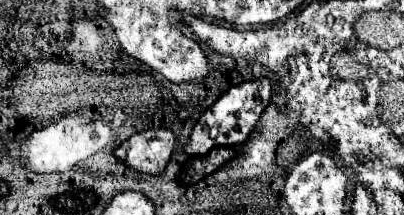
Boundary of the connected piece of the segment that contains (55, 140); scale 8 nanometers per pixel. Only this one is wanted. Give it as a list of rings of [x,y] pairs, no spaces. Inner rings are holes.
[[[67,116],[67,118],[61,118],[57,124],[51,124],[43,130],[33,132],[21,144],[21,154],[25,158],[25,168],[29,168],[31,172],[39,172],[39,174],[67,172],[77,162],[93,156],[99,148],[113,144],[115,136],[117,136],[117,132],[101,120],[85,120],[85,118],[77,118],[77,116]]]

